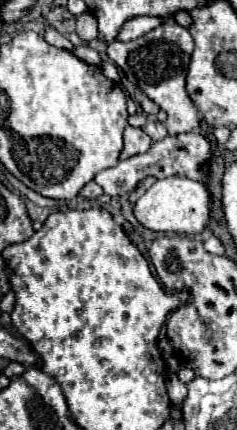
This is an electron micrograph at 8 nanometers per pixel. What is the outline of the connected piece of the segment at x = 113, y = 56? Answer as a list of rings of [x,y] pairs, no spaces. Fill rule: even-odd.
[[[166,22],[138,40],[108,44],[110,60],[114,60],[114,64],[122,68],[126,78],[140,86],[146,96],[168,114],[166,128],[170,136],[194,132],[200,128],[200,114],[186,92],[186,70],[192,50],[194,40],[190,32],[176,22]]]

